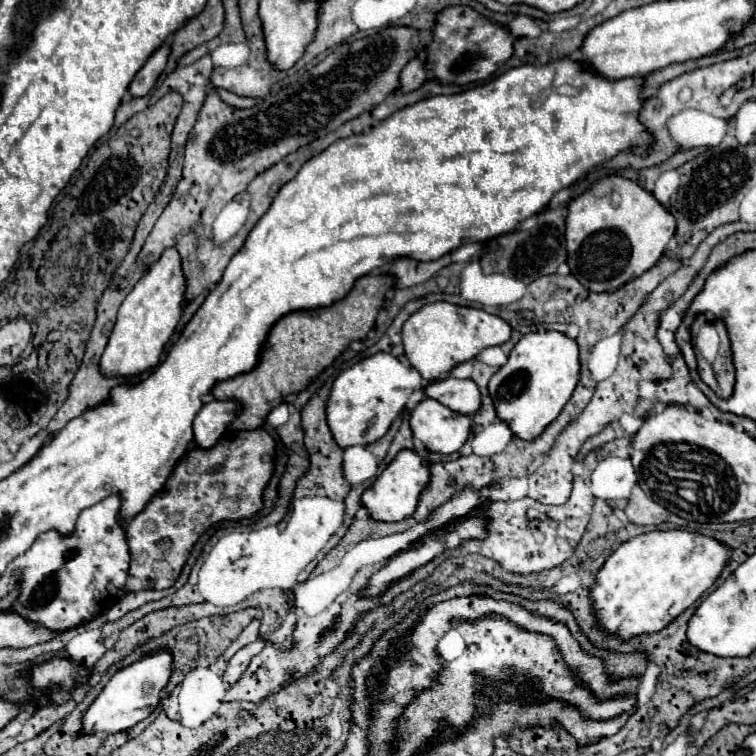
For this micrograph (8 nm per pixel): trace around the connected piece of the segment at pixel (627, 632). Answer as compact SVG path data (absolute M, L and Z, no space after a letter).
M652 530L640 534L624 544L604 562L596 576L596 584L590 590L594 600L594 610L598 616L600 628L606 628L624 640L644 632L658 632L666 624L670 624L678 614L682 614L688 606L692 606L720 576L726 564L732 558L732 548L712 536L686 532L686 530Z

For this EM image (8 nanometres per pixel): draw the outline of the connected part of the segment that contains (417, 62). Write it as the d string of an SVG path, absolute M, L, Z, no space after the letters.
M416 56L408 62L408 66L404 66L404 70L400 74L400 90L402 92L412 92L412 90L420 88L422 82L426 82L426 78L428 78L426 58Z

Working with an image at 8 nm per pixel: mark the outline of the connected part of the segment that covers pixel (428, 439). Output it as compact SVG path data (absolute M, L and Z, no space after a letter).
M424 398L412 408L410 428L430 452L452 454L456 452L470 434L470 418L452 412L434 398Z

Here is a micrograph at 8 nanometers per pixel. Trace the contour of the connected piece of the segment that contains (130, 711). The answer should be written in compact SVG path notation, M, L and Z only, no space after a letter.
M160 650L118 670L86 710L82 718L82 734L116 734L144 720L160 702L160 692L170 678L170 664L170 652Z

